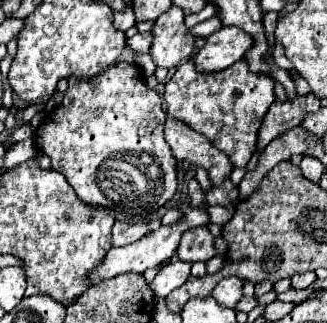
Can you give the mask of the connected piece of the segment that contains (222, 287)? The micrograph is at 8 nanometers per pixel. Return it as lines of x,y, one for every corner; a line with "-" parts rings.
238,277
220,279
218,285
216,285
214,291
212,291
212,297
214,297
220,305
234,307
236,301
242,297
242,285
244,285
244,281
238,279

